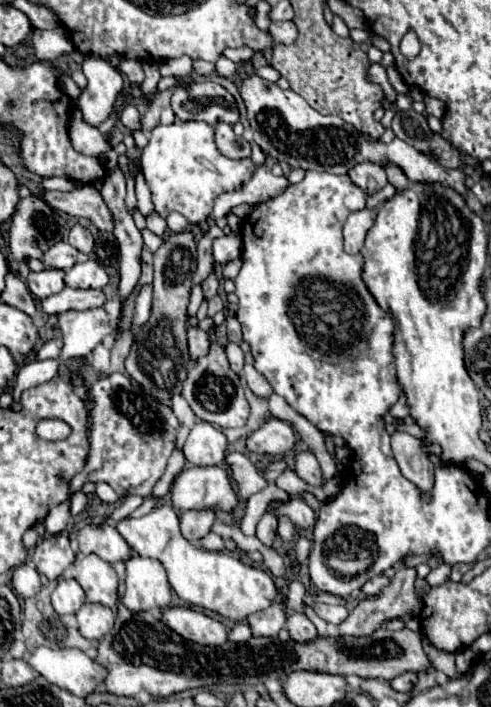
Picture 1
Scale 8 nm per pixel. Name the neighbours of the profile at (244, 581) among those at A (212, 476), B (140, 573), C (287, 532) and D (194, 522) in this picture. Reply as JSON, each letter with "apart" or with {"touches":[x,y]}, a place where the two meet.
{"A":{"touches":[173,507]},"B":{"touches":[160,563]},"C":"apart","D":{"touches":[182,534]}}

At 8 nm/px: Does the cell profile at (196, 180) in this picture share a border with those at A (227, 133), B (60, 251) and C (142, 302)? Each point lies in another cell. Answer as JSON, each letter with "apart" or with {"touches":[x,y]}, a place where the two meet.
{"A":{"touches":[222,153]},"B":"apart","C":"apart"}

